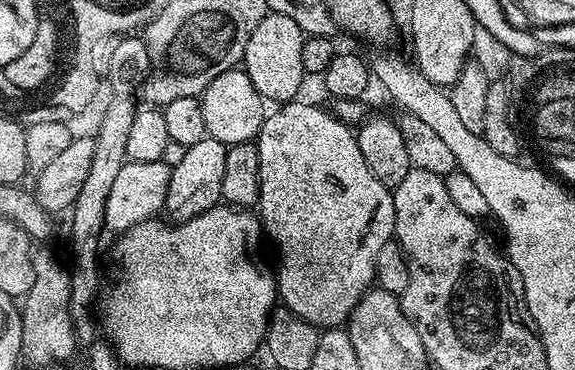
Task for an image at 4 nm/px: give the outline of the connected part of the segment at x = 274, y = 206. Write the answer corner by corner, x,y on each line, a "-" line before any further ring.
296,99
283,104
266,114
263,118
263,126
257,138
259,146
259,158
261,159
261,191
259,192
259,204
257,216
263,222
263,231
268,238
275,240
279,248
279,269
277,265
277,297
280,302
291,312
296,313
301,319
305,319
311,325
320,330
334,329
342,326
350,318
357,303
368,289
372,288
375,279
375,264
377,254
385,243
389,243
395,236
395,212
393,211
392,190
369,171
369,163
365,163
365,155
361,155
358,136
353,132
352,126
346,121
339,120
334,112
318,109
315,105
306,105
303,99

